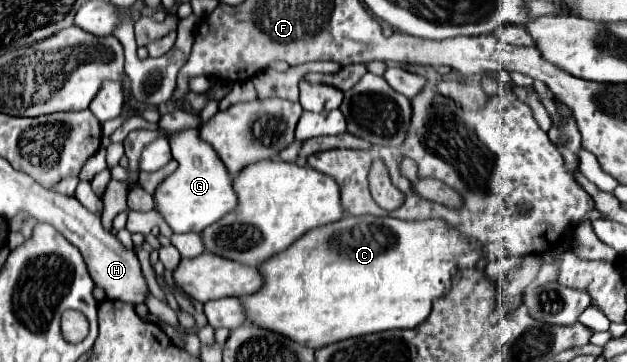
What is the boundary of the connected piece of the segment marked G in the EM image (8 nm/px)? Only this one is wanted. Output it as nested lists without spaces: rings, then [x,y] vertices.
[[[181,129],[175,133],[163,131],[171,143],[171,153],[179,167],[157,187],[155,201],[157,213],[175,233],[201,233],[205,227],[217,223],[237,207],[237,195],[233,191],[233,177],[215,149],[199,137],[199,129]]]

